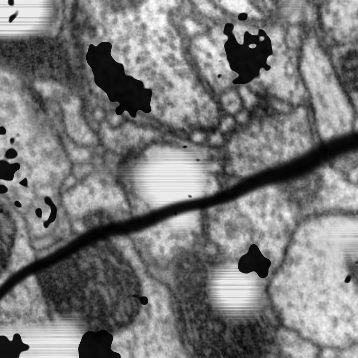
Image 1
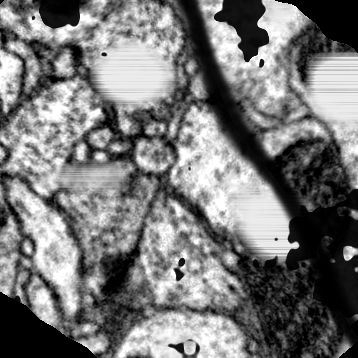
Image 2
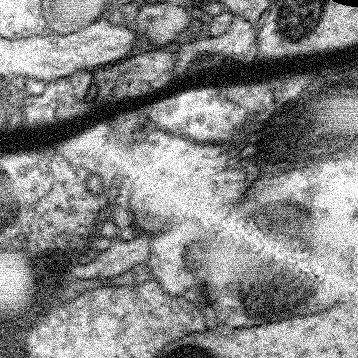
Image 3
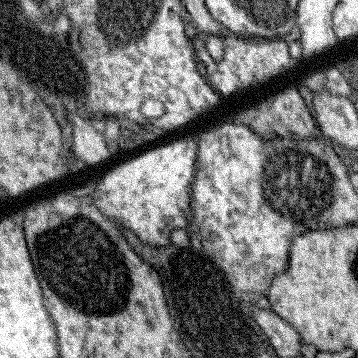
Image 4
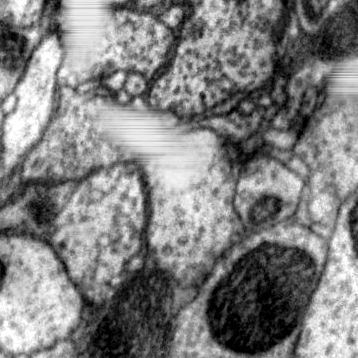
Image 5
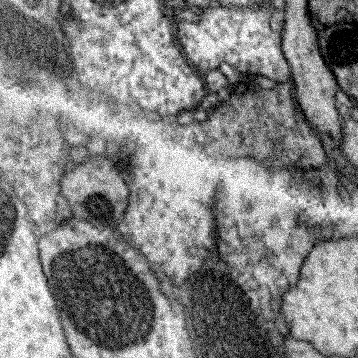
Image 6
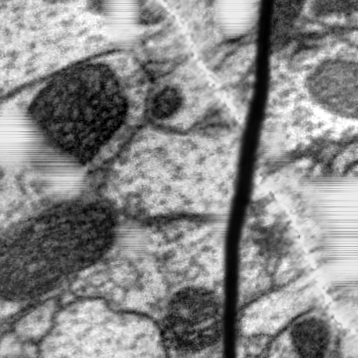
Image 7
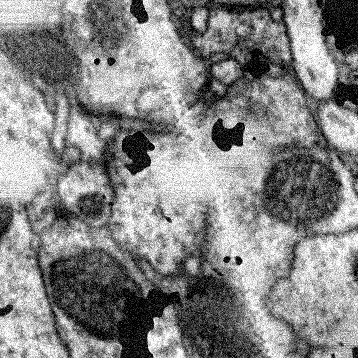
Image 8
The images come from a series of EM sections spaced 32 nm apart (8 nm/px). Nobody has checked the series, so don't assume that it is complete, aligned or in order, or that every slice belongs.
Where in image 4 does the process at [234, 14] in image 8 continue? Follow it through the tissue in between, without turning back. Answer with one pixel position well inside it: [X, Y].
[261, 67]

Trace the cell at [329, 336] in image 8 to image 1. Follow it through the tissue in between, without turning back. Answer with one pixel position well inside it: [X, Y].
[339, 280]

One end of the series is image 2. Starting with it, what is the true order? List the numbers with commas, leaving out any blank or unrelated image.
2, 5, 1, 6, 7, 3, 4, 8

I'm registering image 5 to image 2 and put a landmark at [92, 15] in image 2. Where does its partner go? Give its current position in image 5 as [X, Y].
[223, 0]

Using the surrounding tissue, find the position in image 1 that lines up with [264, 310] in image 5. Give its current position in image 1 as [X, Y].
[85, 294]

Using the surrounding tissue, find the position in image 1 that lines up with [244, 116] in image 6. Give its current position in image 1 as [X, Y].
[262, 141]

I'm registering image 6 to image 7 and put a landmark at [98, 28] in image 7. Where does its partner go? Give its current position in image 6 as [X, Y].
[15, 262]

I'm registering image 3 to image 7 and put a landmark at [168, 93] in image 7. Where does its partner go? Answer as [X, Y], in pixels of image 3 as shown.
[193, 265]

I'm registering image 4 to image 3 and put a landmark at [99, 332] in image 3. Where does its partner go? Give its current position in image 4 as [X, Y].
[19, 136]

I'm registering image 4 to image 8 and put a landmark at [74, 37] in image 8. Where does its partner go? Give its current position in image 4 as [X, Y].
[80, 47]

